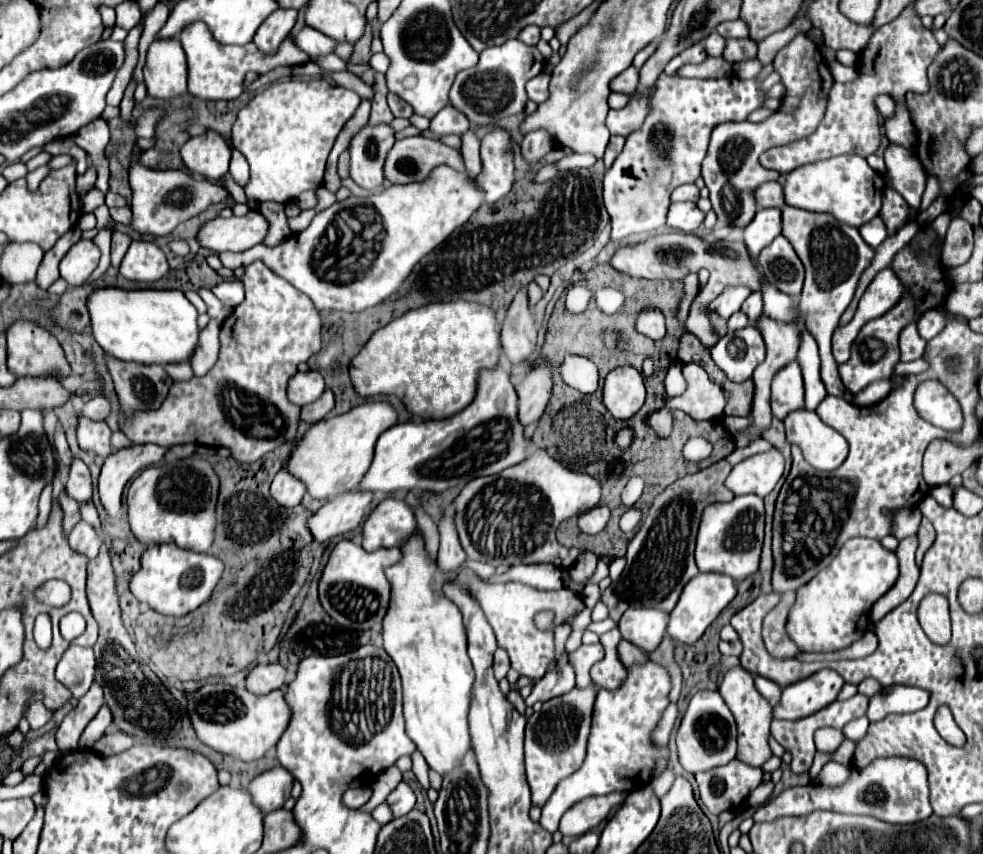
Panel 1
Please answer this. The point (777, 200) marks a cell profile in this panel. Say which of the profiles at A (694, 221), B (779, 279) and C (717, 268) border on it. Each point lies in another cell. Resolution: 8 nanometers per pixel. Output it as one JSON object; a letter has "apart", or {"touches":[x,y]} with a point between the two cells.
{"A":"apart","B":"apart","C":"apart"}

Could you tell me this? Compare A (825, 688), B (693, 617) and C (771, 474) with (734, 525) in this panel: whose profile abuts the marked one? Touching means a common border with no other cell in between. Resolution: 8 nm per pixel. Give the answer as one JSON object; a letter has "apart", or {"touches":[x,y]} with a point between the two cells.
{"A":"apart","B":{"touches":[719,573]},"C":{"touches":[750,493]}}

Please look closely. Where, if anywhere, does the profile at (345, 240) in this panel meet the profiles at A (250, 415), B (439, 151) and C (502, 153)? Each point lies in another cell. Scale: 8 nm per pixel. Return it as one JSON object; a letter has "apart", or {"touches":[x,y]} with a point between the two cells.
{"A":{"touches":[285,280]},"B":{"touches":[428,174]},"C":{"touches":[481,188]}}

